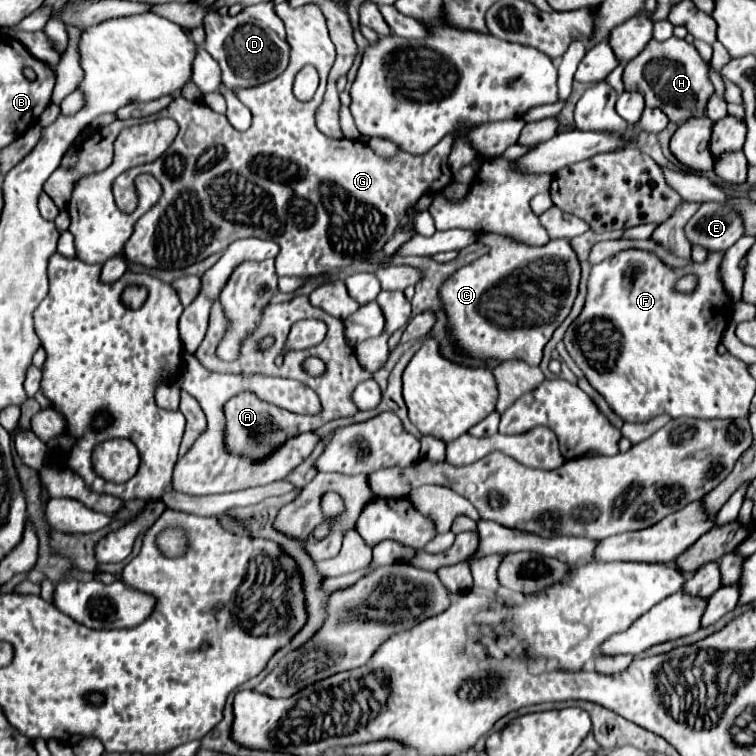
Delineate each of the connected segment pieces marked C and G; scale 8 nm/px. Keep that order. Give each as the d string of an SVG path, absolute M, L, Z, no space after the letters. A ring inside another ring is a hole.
M483 235L483 243L489 245L489 253L475 259L473 263L457 269L439 287L439 301L447 317L447 339L465 357L475 361L525 361L539 365L543 347L551 339L553 331L569 315L571 305L577 297L579 285L579 263L577 255L569 247L569 241L549 241L543 247L529 247L517 241L509 241L501 235Z
M279 3L275 5L275 11L277 15L283 19L285 23L285 29L287 29L287 41L291 45L291 61L289 61L289 67L285 69L283 75L279 75L277 79L273 81L267 81L263 85L257 85L257 87L247 87L247 89L235 89L235 95L237 99L241 99L253 113L253 125L247 129L247 131L237 131L229 119L225 115L219 115L215 113L213 109L209 109L207 105L201 105L201 103L195 103L195 101L189 101L185 97L175 97L165 109L161 109L157 113L157 117L173 117L179 125L179 133L175 137L175 141L171 143L171 147L159 157L155 159L153 163L147 163L147 165L139 165L139 167L133 167L133 169L127 169L125 173L121 173L115 183L113 183L113 195L115 195L115 203L121 211L127 209L127 183L133 183L133 179L141 173L151 173L163 187L163 197L159 199L159 203L155 205L155 209L151 209L149 213L145 213L137 223L135 223L135 231L133 235L129 237L129 241L125 243L125 257L127 261L133 261L133 263L143 263L145 267L163 267L163 269L173 269L173 267L187 267L187 265L193 265L197 261L203 261L205 257L217 253L217 251L223 251L229 241L235 241L235 239L241 239L241 237L259 237L259 239L271 239L279 245L279 253L275 257L275 269L277 269L277 275L283 277L283 275L289 275L289 277L317 277L321 275L323 271L331 271L331 269L343 269L343 267L349 267L353 265L355 261L365 261L367 257L371 255L379 255L379 251L383 249L383 245L393 237L397 225L403 221L407 209L425 193L437 193L439 189L445 189L445 185L449 185L453 181L453 175L447 167L447 157L451 153L451 147L455 143L455 137L453 135L445 135L431 151L427 151L425 155L419 155L419 157L413 157L413 155L407 155L405 151L399 151L399 155L395 155L393 159L381 159L377 157L371 149L367 149L365 143L361 141L351 141L351 139L329 139L325 135L319 133L319 129L315 127L315 111L317 107L321 105L323 96L327 86L327 79L331 67L333 67L333 61L335 61L335 45L333 41L329 39L329 31L327 31L327 23L325 23L325 17L319 9L319 5L315 3L305 3L301 7L291 7L289 3ZM305 65L313 65L317 69L320 80L317 88L317 93L311 101L299 101L295 99L293 95L293 81L295 81L295 75L305 67ZM265 197L271 201L271 213L275 217L265 217Z

